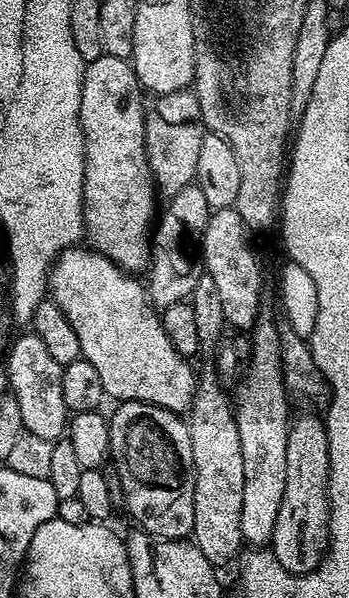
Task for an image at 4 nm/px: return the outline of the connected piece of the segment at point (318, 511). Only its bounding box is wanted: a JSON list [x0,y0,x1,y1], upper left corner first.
[269,410,330,576]

